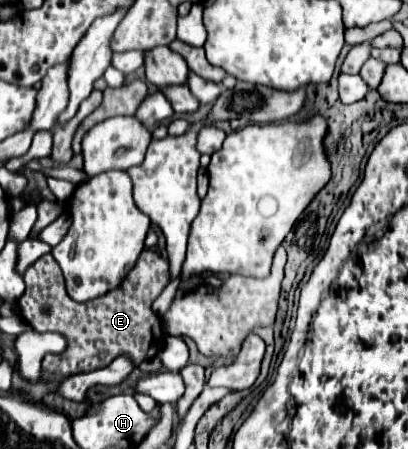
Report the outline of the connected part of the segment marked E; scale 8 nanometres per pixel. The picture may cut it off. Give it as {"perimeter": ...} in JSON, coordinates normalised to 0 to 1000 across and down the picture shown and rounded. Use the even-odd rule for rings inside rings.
{"perimeter":[[[355,555],[331,595],[301,621],[301,630],[267,648],[257,661],[238,661],[213,675],[179,670],[159,648],[159,626],[140,581],[115,563],[86,581],[61,604],[61,653],[42,670],[42,697],[76,719],[96,742],[145,737],[164,751],[164,782],[154,791],[110,791],[105,822],[145,835],[218,831],[248,817],[262,817],[282,795],[316,791],[331,813],[346,804],[375,800],[400,768],[400,719],[380,702],[370,675],[395,657],[395,648],[419,630],[414,581],[390,563]],[[120,679],[120,697],[105,697],[105,684]]]}

